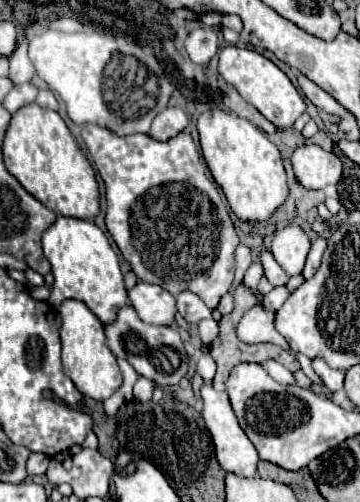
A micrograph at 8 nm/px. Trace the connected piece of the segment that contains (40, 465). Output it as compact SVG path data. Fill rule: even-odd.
M29 455L27 473L29 473L31 477L33 477L33 475L45 475L49 461L51 461L49 455Z

